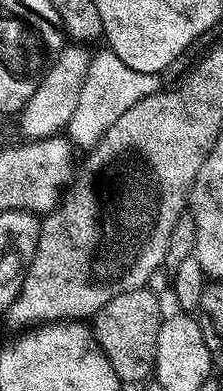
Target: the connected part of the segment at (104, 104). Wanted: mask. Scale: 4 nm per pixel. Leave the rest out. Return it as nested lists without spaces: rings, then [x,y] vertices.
[[[102,48],[89,59],[87,78],[79,93],[78,108],[74,108],[74,114],[66,127],[69,141],[75,147],[78,145],[84,150],[91,149],[123,112],[146,95],[159,93],[161,86],[161,79],[157,75],[132,71],[111,49]]]

